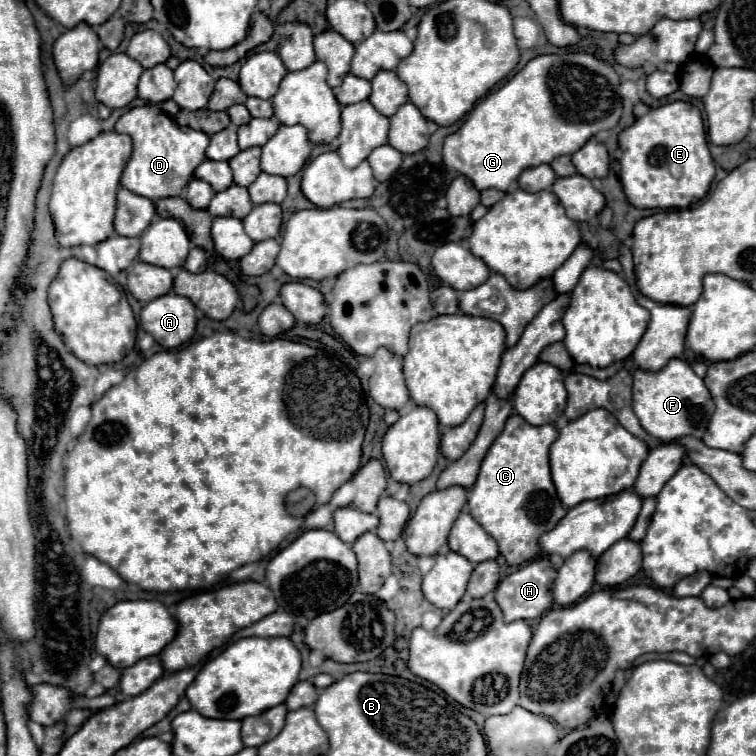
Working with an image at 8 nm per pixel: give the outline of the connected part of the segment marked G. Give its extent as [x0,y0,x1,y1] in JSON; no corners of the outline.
[442,55,622,191]

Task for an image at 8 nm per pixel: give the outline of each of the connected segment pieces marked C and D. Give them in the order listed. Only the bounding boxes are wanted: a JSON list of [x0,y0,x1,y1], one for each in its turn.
[[468,415,566,565],[116,105,208,201]]

